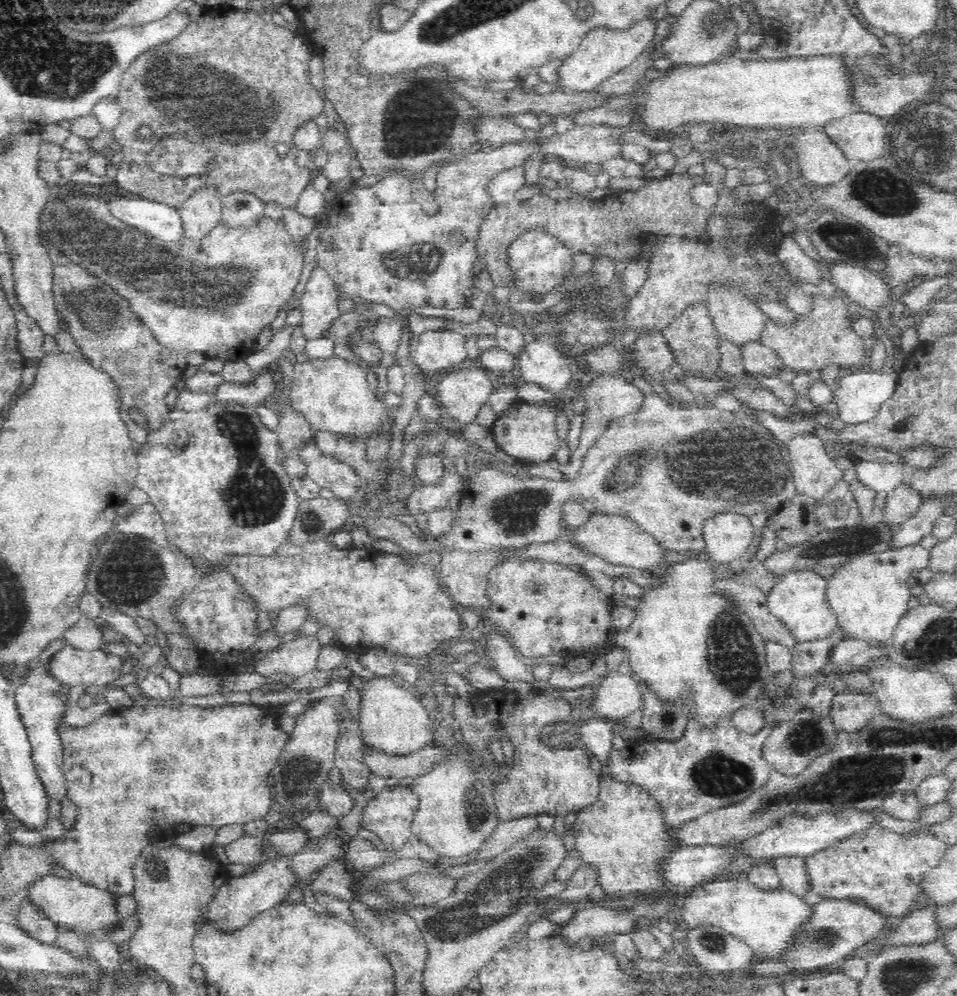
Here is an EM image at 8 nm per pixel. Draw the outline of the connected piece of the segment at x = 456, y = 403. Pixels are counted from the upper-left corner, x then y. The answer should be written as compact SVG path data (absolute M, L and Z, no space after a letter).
M478 365L451 369L439 376L435 389L436 401L452 416L454 423L467 424L487 401L495 384Z

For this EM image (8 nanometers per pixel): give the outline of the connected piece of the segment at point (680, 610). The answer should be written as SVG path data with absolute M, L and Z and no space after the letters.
M697 555L695 558L684 558L684 560L678 560L678 562L667 561L662 566L664 570L662 573L657 576L657 583L650 587L646 588L641 592L640 604L636 606L634 611L634 616L632 624L630 627L621 633L620 644L626 651L625 660L629 661L629 666L631 667L632 674L643 684L650 685L652 689L656 689L656 693L662 697L662 699L679 699L683 690L690 685L692 691L694 691L694 701L696 701L696 714L692 716L692 720L698 719L702 723L706 723L708 727L711 727L720 717L728 717L733 714L733 712L738 707L750 706L754 704L755 700L759 697L761 693L762 685L764 681L771 677L772 673L767 667L765 661L765 650L764 638L760 635L760 632L755 628L752 619L748 616L746 611L742 611L742 607L728 595L722 593L722 589L716 587L716 570L713 568L713 564L705 555Z

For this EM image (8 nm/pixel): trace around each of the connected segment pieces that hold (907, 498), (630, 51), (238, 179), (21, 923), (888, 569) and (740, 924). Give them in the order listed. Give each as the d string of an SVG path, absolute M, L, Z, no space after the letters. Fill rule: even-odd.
M908 484L898 486L892 492L888 492L884 514L880 517L882 523L893 529L897 528L918 511L922 502L922 497L916 490L908 488Z
M647 17L636 24L632 24L626 30L613 30L609 26L600 26L592 30L582 42L582 45L566 59L558 68L560 80L556 84L564 91L587 92L600 86L606 78L610 79L634 63L652 44L658 22L654 18Z
M228 5L204 9L202 16L191 23L181 36L140 54L122 76L121 95L116 99L121 115L113 133L124 157L119 164L116 181L120 188L136 192L142 199L176 208L206 183L216 186L222 197L244 189L256 194L264 203L274 201L282 208L293 208L315 174L311 166L300 167L296 164L293 136L300 125L315 120L330 107L308 80L313 56L298 31L277 26L273 21L265 22L253 10L236 10ZM143 125L154 132L146 141L136 135L136 130ZM169 135L180 135L192 144L206 148L212 156L202 172L178 177L154 173L147 167L146 156L162 138Z
M28 896L19 904L16 916L17 925L26 934L44 944L53 944L59 925L46 917L46 913L36 903L32 903Z
M918 543L906 549L866 553L842 562L834 576L827 579L825 597L836 613L838 626L849 634L849 639L882 644L892 639L900 619L910 609L908 578L912 571L929 567L930 558L931 550Z
M729 874L722 875L714 881L694 885L688 892L688 896L684 898L684 904L680 910L680 916L688 928L712 925L724 929L746 943L760 959L779 955L810 913L811 906L805 904L802 898L794 893L783 891L780 888L771 891L761 889L746 879L734 879Z

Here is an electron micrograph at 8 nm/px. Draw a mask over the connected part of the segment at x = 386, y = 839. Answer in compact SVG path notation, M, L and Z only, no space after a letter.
M409 786L385 787L362 810L363 828L377 834L387 850L399 851L409 841L417 798Z

